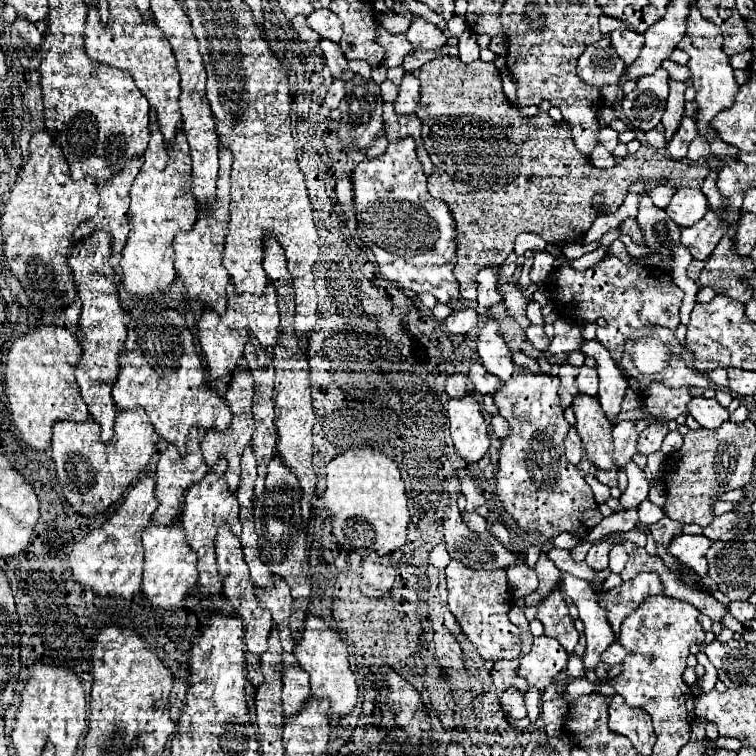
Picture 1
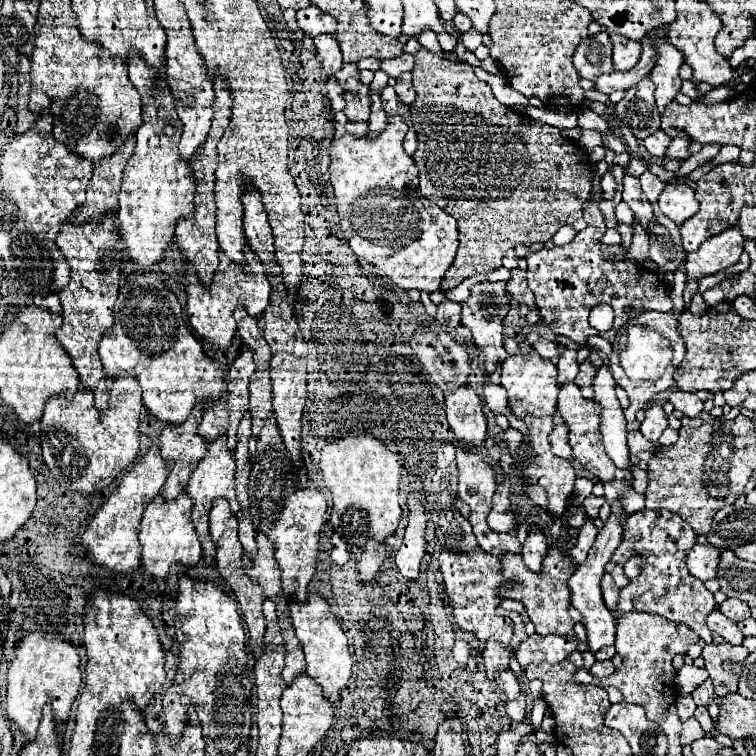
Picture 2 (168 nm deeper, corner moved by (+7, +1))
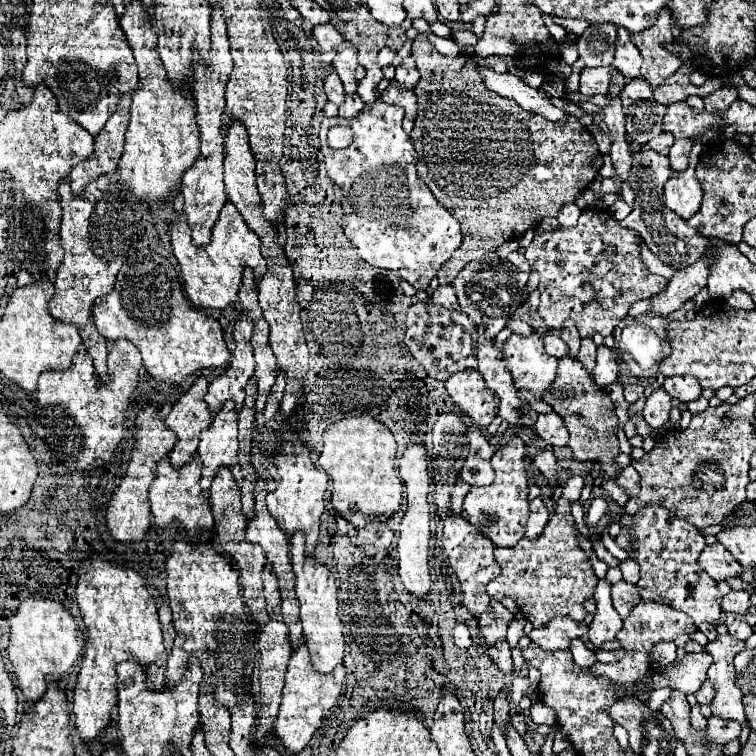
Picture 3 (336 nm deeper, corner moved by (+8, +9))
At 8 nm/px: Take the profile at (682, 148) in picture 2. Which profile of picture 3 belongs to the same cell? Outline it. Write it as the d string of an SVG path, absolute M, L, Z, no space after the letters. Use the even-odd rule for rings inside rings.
M675 139L671 151L669 151L669 161L673 171L685 171L689 167L689 151L693 143L691 139Z

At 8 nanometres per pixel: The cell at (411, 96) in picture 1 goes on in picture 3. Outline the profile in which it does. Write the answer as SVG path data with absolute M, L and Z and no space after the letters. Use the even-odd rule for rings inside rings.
M409 55L403 59L403 63L397 67L395 73L395 81L403 87L403 89L413 89L419 83L419 71L415 67L415 59Z

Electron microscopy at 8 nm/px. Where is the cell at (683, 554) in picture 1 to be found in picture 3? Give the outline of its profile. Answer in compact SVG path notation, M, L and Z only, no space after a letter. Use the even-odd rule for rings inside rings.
M721 543L707 545L707 549L699 557L699 565L715 581L725 581L729 577L739 577L743 573L741 563Z

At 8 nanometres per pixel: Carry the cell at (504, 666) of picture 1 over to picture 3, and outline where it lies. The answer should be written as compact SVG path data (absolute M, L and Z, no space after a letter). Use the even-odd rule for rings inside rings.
M491 601L491 607L487 611L483 611L477 621L479 621L479 629L485 635L487 645L495 645L497 641L505 639L507 633L507 625L513 619L513 613L507 611L499 601Z

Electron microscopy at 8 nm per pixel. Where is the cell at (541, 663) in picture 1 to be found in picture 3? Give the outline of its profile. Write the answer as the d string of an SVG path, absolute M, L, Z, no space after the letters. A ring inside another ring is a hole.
M553 617L545 627L533 629L529 633L531 641L545 651L569 649L571 639L579 639L587 633L585 623L577 623L571 617Z

